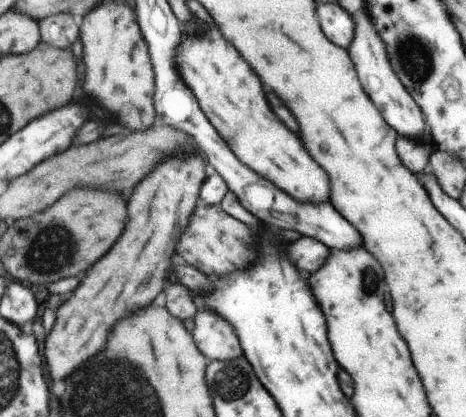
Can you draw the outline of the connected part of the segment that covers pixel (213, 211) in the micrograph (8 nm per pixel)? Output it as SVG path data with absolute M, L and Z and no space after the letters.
M199 200L199 210L195 210L191 218L191 226L187 226L187 230L183 230L183 238L179 238L179 254L199 272L203 272L205 276L215 278L217 281L221 278L221 274L227 274L235 268L245 266L247 262L251 262L253 252L251 252L251 242L253 242L253 234L249 232L249 228L241 222L237 222L235 218L227 216L219 206L207 206Z

